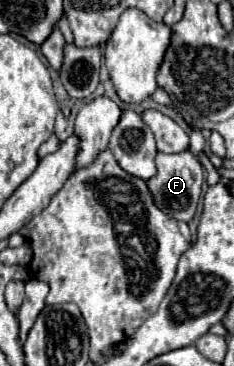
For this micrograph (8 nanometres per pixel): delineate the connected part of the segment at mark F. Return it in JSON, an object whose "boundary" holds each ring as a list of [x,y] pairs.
{"boundary":[[[187,149],[181,153],[157,153],[155,157],[157,165],[157,175],[147,181],[149,191],[153,193],[155,205],[169,217],[175,217],[177,221],[189,223],[195,215],[199,197],[201,197],[201,187],[203,187],[203,167],[197,161],[197,157]]]}

